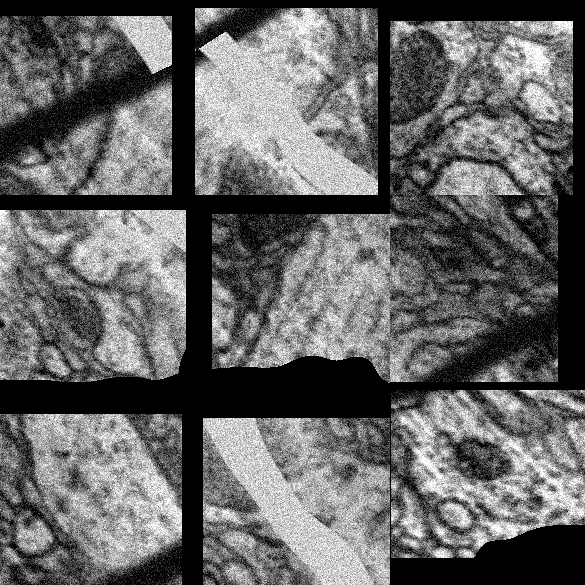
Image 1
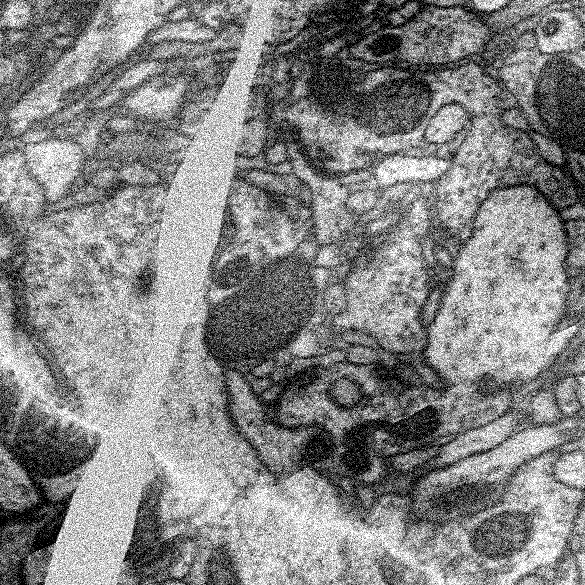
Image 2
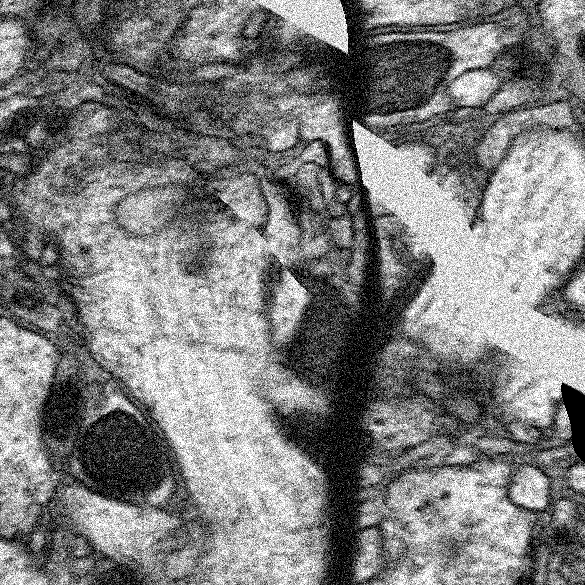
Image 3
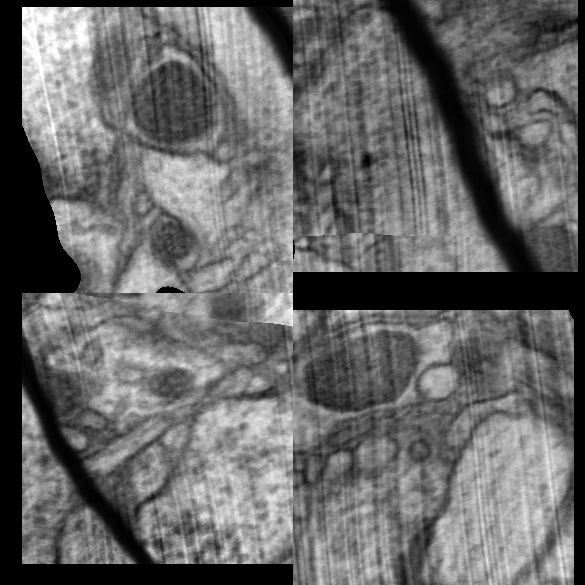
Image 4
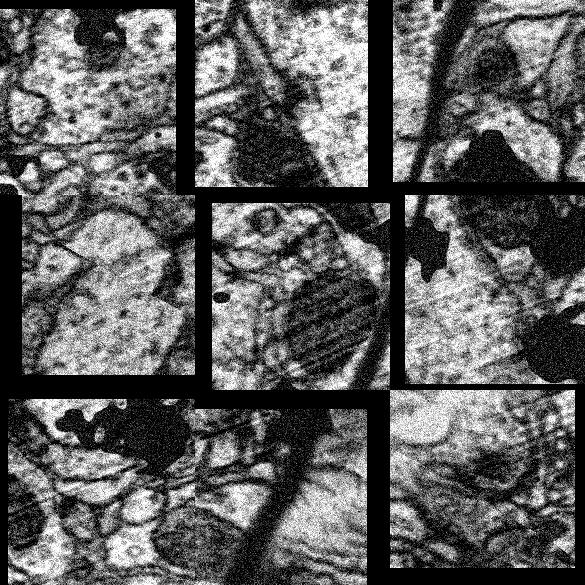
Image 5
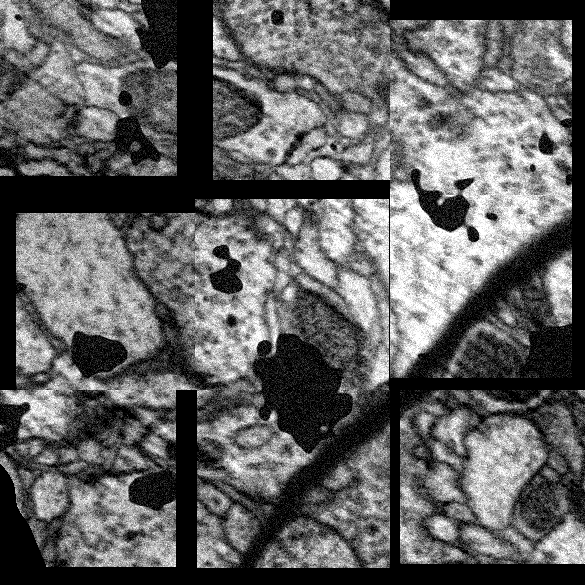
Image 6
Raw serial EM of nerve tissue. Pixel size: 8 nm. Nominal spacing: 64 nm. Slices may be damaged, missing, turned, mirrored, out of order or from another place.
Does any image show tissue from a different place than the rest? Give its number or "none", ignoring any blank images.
none

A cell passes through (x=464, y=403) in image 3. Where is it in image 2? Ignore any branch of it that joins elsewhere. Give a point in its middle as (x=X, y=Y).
(x=544, y=407)

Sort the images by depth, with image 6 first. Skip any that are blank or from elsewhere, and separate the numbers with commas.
6, 4, 3, 5, 1, 2

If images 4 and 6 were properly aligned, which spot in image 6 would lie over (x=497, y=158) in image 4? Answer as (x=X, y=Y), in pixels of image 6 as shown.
(x=344, y=206)

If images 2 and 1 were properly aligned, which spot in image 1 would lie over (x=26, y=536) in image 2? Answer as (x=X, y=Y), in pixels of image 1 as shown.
(x=100, y=304)

